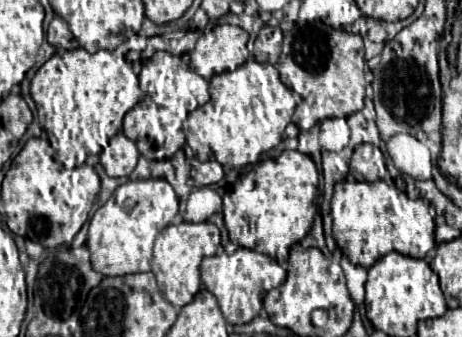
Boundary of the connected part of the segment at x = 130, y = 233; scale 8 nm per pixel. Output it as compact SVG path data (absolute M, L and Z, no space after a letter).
M135 179L119 185L89 223L87 249L91 251L93 269L103 275L149 271L153 241L161 229L173 223L177 207L177 195L165 179Z

